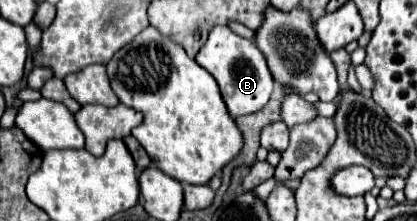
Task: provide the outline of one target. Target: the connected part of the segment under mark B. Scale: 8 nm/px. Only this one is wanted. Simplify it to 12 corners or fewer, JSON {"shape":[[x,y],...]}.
{"shape":[[212,29],[196,63],[234,119],[260,111],[274,79],[262,51]]}

